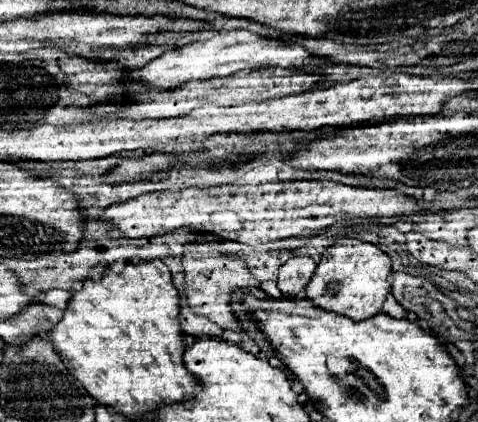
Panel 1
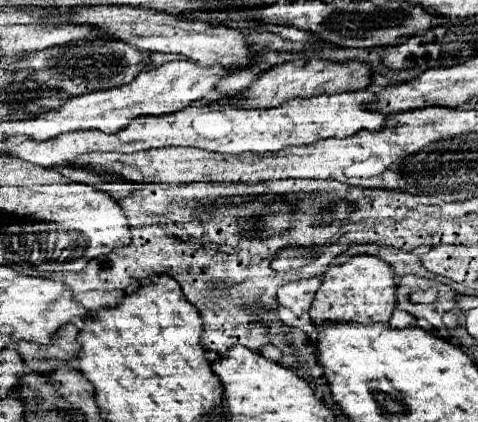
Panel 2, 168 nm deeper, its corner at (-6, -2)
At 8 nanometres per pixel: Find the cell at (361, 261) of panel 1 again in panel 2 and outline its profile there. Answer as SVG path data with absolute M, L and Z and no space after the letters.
M356 255L344 265L334 265L326 271L324 283L320 285L314 303L310 307L310 319L314 325L324 323L388 323L396 303L394 273L388 263L370 255Z

